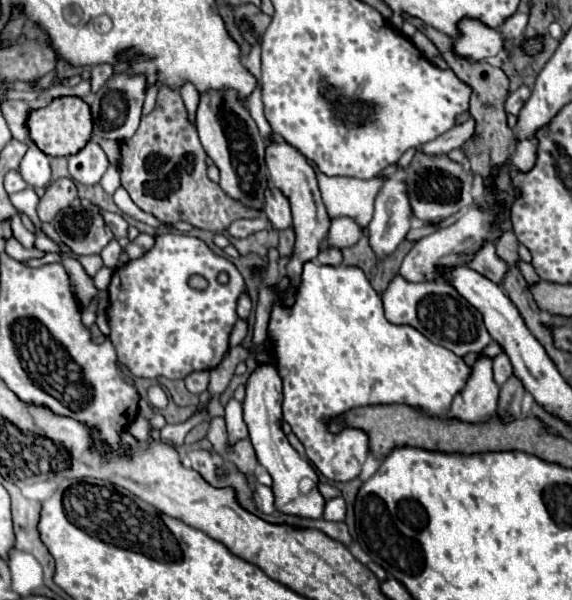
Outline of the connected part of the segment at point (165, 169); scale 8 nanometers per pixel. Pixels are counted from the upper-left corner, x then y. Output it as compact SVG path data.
M161 85L155 109L141 117L141 125L135 135L125 139L121 145L121 187L141 211L155 215L161 223L187 221L193 227L223 233L237 219L261 217L259 209L243 205L229 197L219 183L209 181L205 159L207 155L199 143L197 129L189 119L179 91Z

